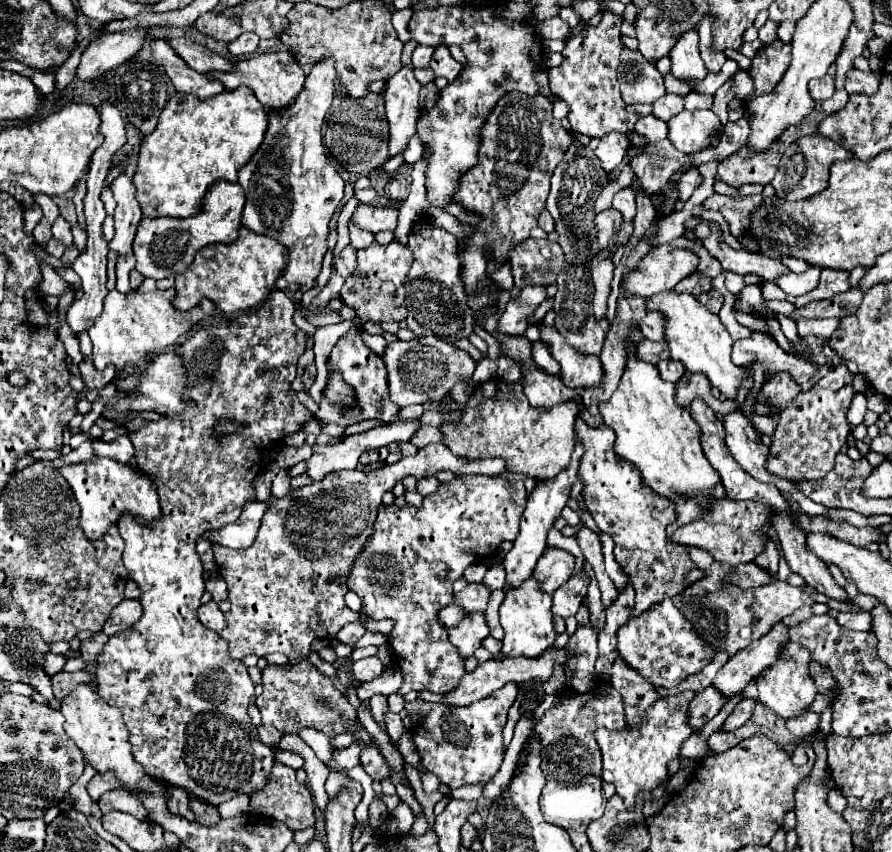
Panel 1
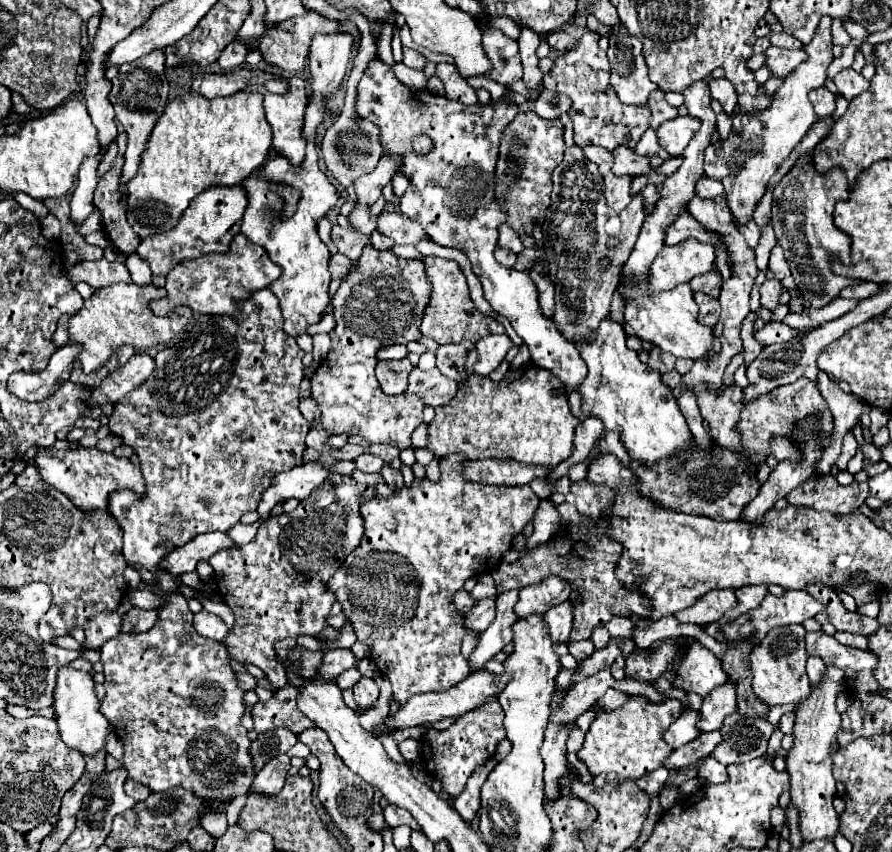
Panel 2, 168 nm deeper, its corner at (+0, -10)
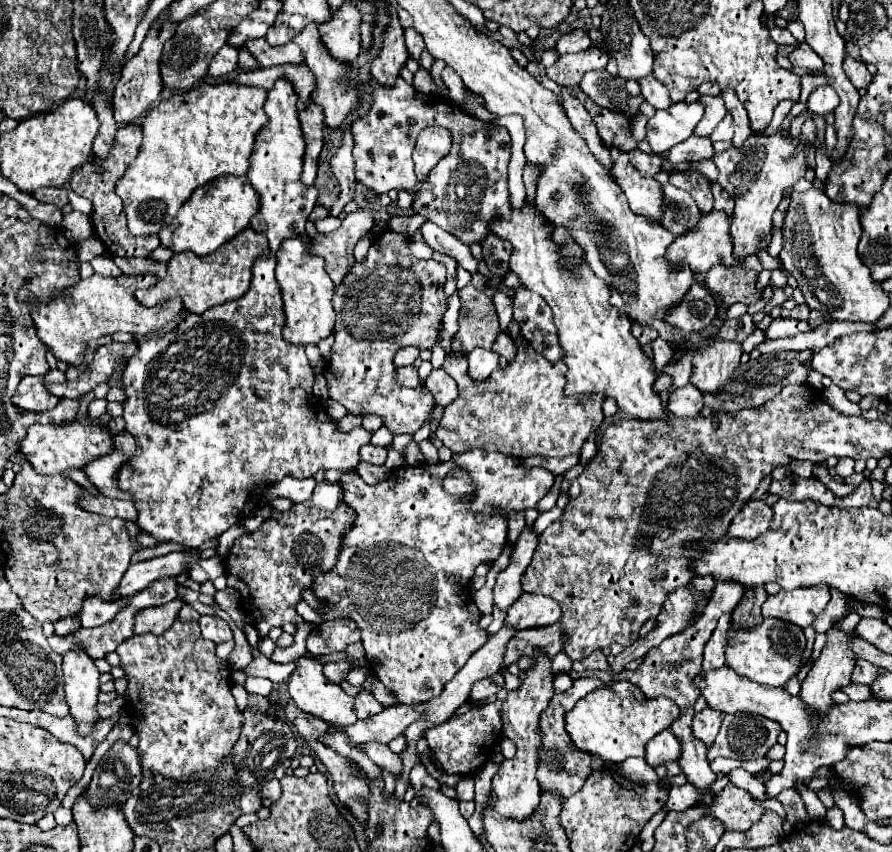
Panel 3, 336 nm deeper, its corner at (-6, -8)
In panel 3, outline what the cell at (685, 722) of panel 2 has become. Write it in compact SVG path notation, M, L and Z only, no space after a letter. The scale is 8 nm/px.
M670 729L658 733L646 745L646 757L644 759L650 767L658 767L658 765L664 765L668 761L676 761L676 757L680 757L680 743L676 743L676 737Z

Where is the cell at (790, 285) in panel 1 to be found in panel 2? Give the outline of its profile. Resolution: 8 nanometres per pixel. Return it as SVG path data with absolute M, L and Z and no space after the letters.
M766 279L766 283L760 287L760 303L762 307L768 309L776 309L780 305L780 297L782 297L782 283L778 279Z

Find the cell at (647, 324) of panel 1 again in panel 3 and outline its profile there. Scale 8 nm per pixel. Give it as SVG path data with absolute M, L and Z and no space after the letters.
M632 323L632 335L636 337L636 341L638 341L640 345L652 343L652 341L659 336L656 329L652 329L652 327L646 327L646 325L638 325L638 323Z

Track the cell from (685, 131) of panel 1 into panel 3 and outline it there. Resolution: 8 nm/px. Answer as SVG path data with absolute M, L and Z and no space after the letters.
M674 103L668 109L656 111L648 121L646 139L652 147L652 153L668 153L676 143L688 139L694 133L694 127L704 115L700 103Z

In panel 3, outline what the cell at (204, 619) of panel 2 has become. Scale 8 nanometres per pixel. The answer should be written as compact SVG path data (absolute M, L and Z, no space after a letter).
M204 615L204 617L198 619L198 623L200 623L204 639L210 639L214 643L222 643L222 641L230 641L232 639L230 625L224 619L220 619L220 617Z

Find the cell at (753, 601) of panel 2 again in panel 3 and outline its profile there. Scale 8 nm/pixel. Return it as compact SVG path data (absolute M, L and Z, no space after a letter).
M726 613L724 617L720 617L718 627L714 629L708 645L704 647L702 669L720 669L720 667L724 667L724 645L726 645L724 633L730 627L730 617L732 617L732 613Z

